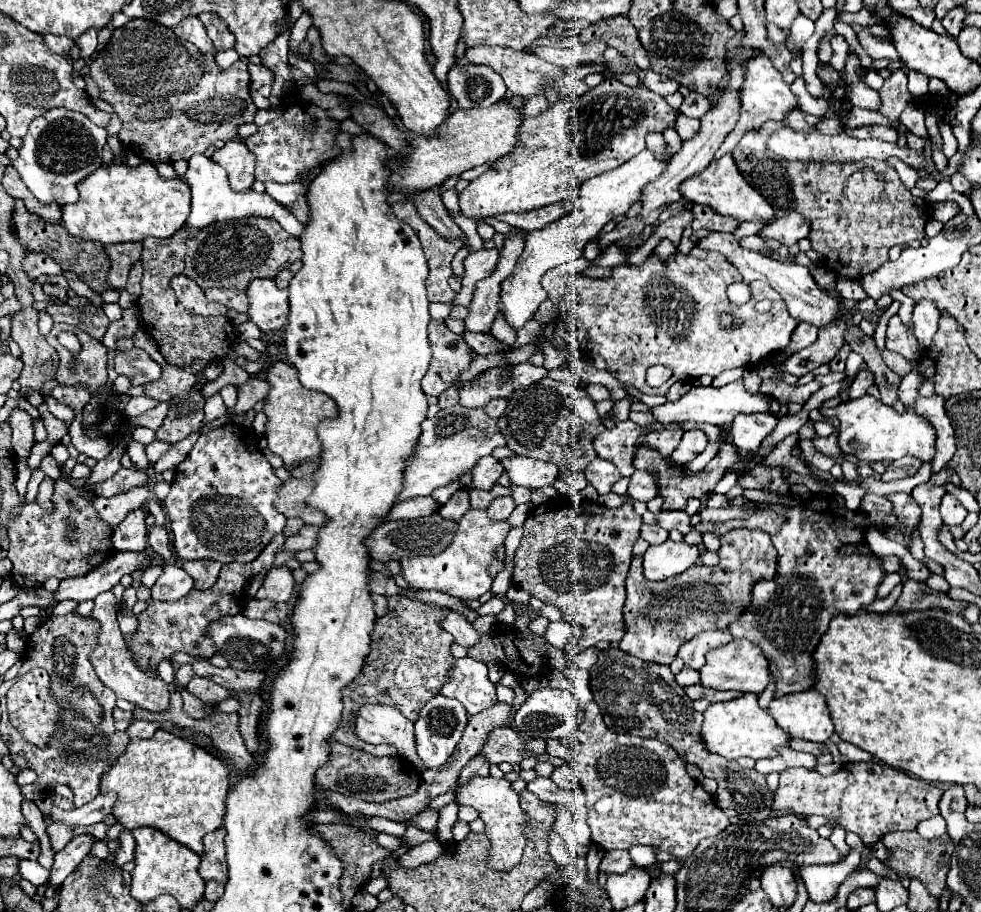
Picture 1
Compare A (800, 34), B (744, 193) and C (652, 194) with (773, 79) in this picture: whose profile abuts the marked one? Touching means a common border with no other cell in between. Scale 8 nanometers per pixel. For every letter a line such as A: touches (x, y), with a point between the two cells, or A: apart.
A: apart
B: touches (723, 154)
C: touches (738, 110)

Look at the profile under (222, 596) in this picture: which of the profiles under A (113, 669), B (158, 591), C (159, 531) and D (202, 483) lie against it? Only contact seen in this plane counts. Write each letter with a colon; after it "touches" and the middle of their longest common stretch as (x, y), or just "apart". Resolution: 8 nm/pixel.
A: touches (130, 654)
B: touches (172, 600)
C: apart
D: touches (257, 555)

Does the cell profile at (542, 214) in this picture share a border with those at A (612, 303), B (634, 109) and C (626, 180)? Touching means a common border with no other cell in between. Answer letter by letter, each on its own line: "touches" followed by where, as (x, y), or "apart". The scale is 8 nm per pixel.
A: apart
B: touches (535, 208)
C: touches (553, 221)

